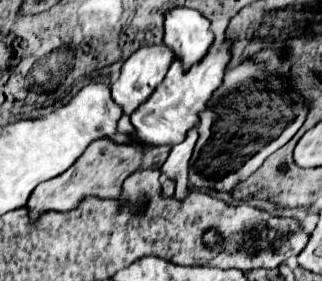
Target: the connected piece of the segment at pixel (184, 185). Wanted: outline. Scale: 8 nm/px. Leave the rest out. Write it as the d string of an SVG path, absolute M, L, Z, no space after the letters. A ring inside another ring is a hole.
M198 128L190 130L186 134L184 142L172 146L166 162L160 168L160 172L166 178L170 178L170 180L176 182L176 192L174 192L176 200L184 200L186 192L190 192L190 188L188 188L188 160L192 156L196 140L198 140Z

